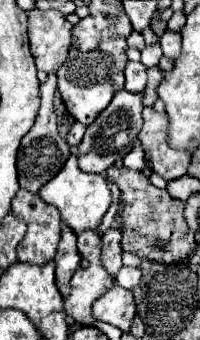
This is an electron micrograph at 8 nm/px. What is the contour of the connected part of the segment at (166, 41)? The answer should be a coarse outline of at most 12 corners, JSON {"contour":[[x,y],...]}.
{"contour":[[165,32],[163,56],[175,60],[181,54],[181,34]]}

